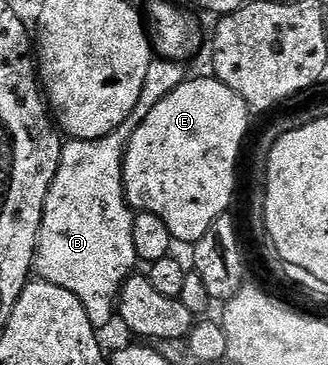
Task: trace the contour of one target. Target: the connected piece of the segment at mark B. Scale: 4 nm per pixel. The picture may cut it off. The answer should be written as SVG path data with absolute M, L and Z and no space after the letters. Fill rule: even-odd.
M161 59L151 60L150 66L148 67L148 75L144 75L144 87L140 91L140 100L136 102L136 107L132 111L132 115L128 115L128 119L124 119L124 123L121 125L120 128L118 128L116 131L112 131L108 135L104 135L100 139L92 139L91 141L76 141L70 139L67 140L62 146L62 154L60 155L60 163L58 164L58 170L56 171L56 175L52 179L52 187L48 191L48 199L44 203L44 215L42 216L42 226L40 227L40 231L38 232L38 246L36 247L36 251L34 252L33 272L37 274L37 276L41 278L41 280L47 281L48 283L54 283L56 287L64 287L64 291L72 291L72 295L76 295L76 299L80 299L80 303L84 307L84 311L88 311L88 319L94 324L95 330L98 331L102 331L102 328L104 328L110 320L115 320L116 302L118 299L118 294L122 291L122 282L128 280L129 277L131 277L131 275L135 272L134 265L137 266L139 264L138 256L136 255L136 246L132 244L132 223L134 222L134 213L132 212L130 205L126 201L126 186L122 183L122 163L126 159L126 149L130 145L130 140L132 139L134 131L140 127L140 123L144 123L144 119L148 119L148 115L152 111L152 107L156 107L156 103L160 103L160 99L166 98L167 95L172 95L172 91L176 91L176 87L180 87L180 83L184 80L187 80L188 72L186 73L186 69L184 66L186 65L176 61L167 61Z

